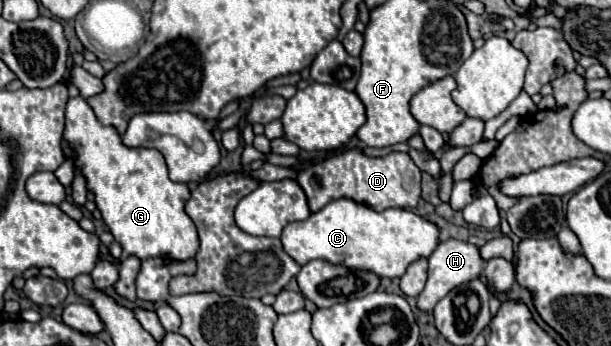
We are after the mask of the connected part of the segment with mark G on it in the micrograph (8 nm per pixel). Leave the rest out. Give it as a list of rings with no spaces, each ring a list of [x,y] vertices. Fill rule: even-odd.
[[[84,97],[68,101],[62,139],[70,145],[74,167],[86,179],[86,189],[94,195],[104,223],[122,245],[122,257],[136,255],[138,259],[148,259],[164,255],[168,259],[184,261],[196,255],[196,227],[184,211],[190,189],[186,183],[176,183],[168,177],[168,167],[160,151],[126,147],[116,127],[100,123]]]

